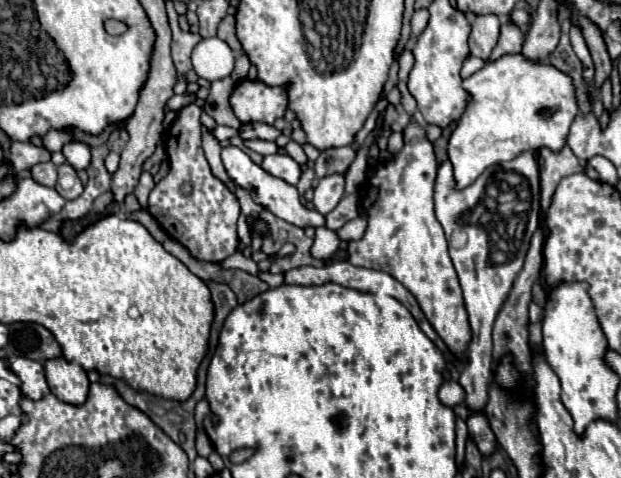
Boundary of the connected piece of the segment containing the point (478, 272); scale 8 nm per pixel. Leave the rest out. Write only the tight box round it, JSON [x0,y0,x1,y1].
[435,153,541,457]

